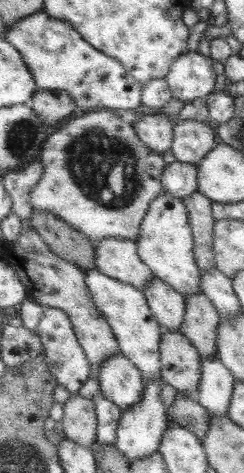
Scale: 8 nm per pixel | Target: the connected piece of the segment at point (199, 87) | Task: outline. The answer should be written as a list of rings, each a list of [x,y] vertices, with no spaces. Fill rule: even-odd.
[[[188,51],[178,57],[165,77],[172,87],[173,97],[191,101],[206,98],[216,91],[216,72],[212,59],[198,51]]]

